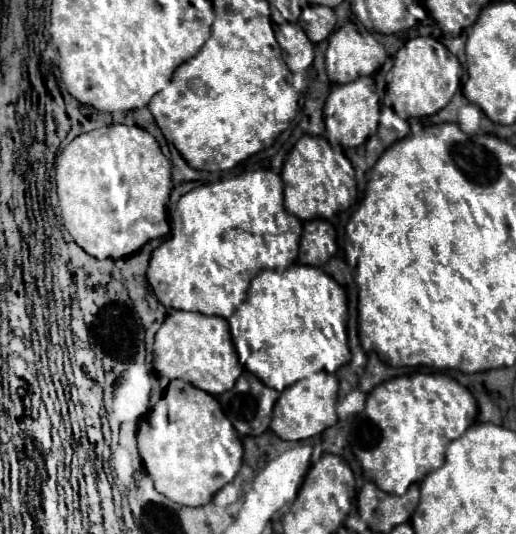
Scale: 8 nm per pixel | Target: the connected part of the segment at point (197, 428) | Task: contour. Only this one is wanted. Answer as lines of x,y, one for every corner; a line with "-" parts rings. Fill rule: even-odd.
173,380
167,386
165,396
151,408
145,420
141,420
137,432
137,444
143,466
151,476
151,480
155,482
155,490
183,506
203,506
211,502
215,492
235,478
243,463
241,436
221,412
219,402
211,394
201,392
199,388
185,384
183,380

